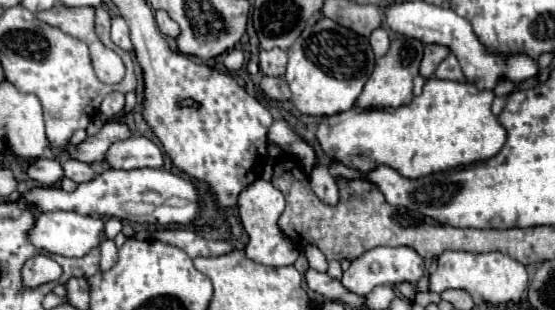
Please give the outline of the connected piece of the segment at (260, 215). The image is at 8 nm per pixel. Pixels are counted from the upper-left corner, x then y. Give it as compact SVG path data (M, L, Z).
M257 179L251 183L241 195L239 195L239 217L243 221L245 231L249 233L249 243L245 247L245 253L251 261L261 263L261 265L271 265L271 267L283 267L283 265L293 265L295 259L299 257L299 249L295 249L293 241L281 233L277 219L279 213L285 209L285 199L283 193L273 187L273 183Z

